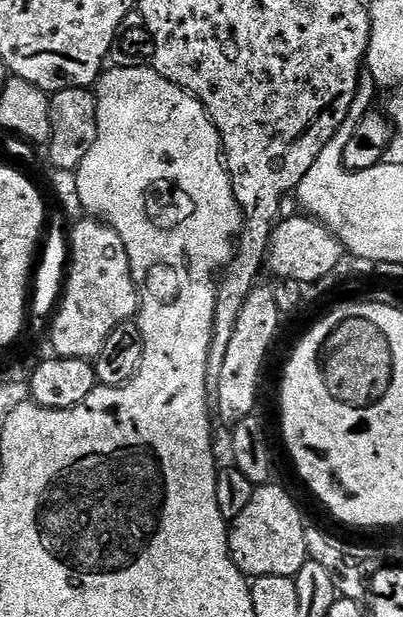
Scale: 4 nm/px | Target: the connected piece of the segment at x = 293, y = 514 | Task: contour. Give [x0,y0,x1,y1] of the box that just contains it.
[229,485,309,579]

